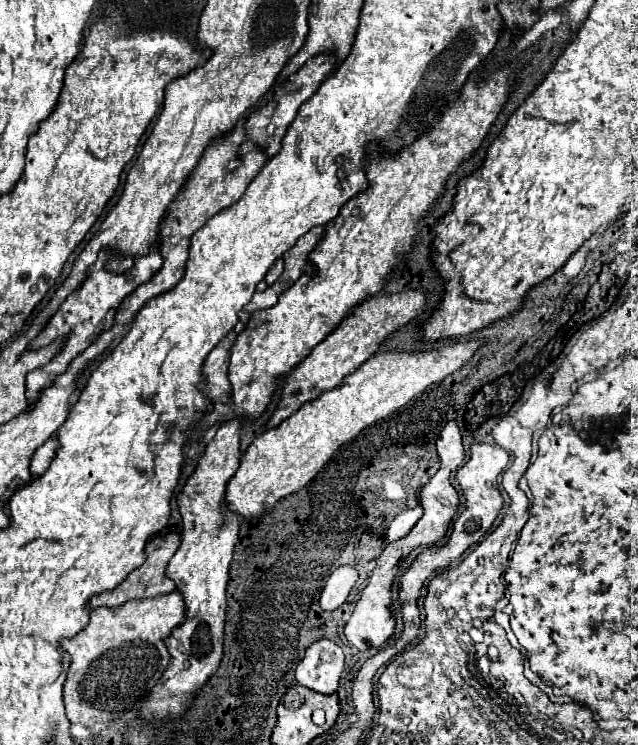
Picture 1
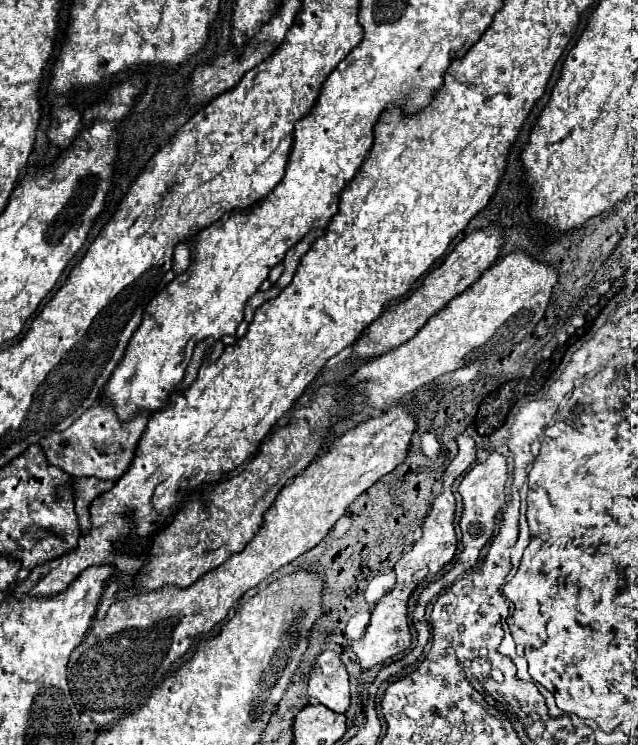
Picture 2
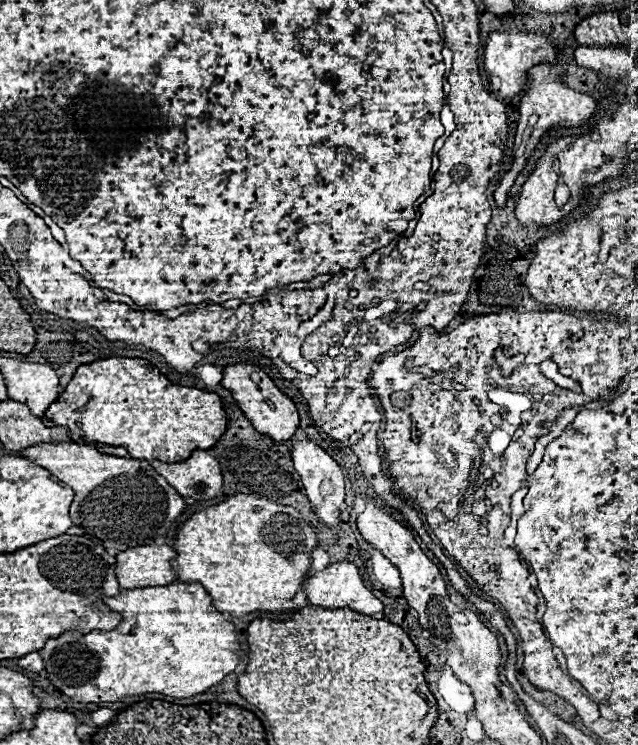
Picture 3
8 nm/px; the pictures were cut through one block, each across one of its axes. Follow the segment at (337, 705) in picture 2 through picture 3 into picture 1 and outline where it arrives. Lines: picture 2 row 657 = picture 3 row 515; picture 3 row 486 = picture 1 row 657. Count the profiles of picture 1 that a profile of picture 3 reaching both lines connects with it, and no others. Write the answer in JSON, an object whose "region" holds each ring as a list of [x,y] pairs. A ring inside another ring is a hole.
{"region":[[[318,640],[308,646],[306,656],[296,668],[298,684],[320,692],[334,694],[338,690],[340,674],[344,668],[344,652],[330,640]]]}

